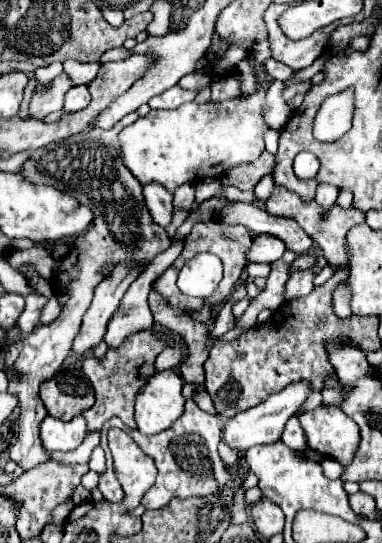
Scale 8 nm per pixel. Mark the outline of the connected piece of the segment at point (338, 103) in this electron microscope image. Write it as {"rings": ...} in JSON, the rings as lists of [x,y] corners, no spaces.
{"rings":[[[346,89],[339,95],[327,97],[315,117],[313,137],[317,141],[341,139],[351,129],[353,112],[354,93],[352,89]]]}

